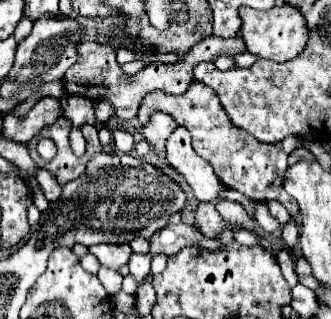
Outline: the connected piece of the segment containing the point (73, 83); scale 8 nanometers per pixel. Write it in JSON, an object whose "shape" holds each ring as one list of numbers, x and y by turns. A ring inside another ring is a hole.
{"shape":[[205,37,199,43,195,43,185,57,175,63,175,65,149,65,145,69,141,69,137,75,127,77,121,71,121,65,115,59,115,51,117,51,119,43,117,41,105,41,105,43,95,43,95,41,81,41,77,45,77,63,73,63,73,67,69,67,69,71,63,77,63,85,65,91,69,95,75,97,85,97,91,101,105,101,115,109,115,117,121,119,123,123,129,123,135,119,139,103,143,101,143,97,147,93,153,91,163,91,169,95,181,95,187,91,189,83,193,83,193,67,197,67,197,63,203,61,213,61,221,55,237,55,245,51,243,39,241,37,233,37,233,39,217,39,217,37]]}

